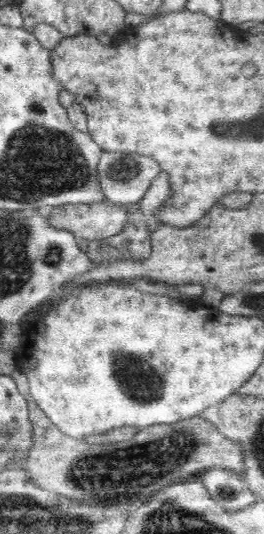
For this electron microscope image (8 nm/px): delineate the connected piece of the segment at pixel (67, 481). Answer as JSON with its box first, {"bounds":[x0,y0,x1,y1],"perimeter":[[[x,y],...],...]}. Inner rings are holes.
{"bounds":[20,394,245,512],"perimeter":[[[31,394],[25,396],[32,423],[32,442],[29,444],[28,457],[20,461],[21,468],[26,470],[27,475],[41,489],[49,489],[55,494],[81,501],[81,504],[93,505],[101,510],[115,508],[115,510],[125,512],[131,503],[139,501],[141,497],[147,499],[153,493],[174,485],[177,481],[198,478],[199,474],[207,468],[226,468],[240,477],[245,473],[245,456],[243,456],[241,444],[223,436],[211,421],[207,421],[201,416],[178,421],[176,424],[145,427],[129,441],[95,445],[87,443],[84,438],[75,439],[65,435],[56,425],[51,423]]]}

